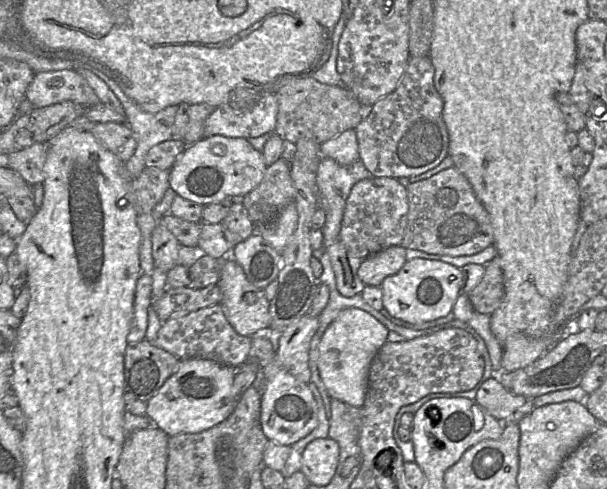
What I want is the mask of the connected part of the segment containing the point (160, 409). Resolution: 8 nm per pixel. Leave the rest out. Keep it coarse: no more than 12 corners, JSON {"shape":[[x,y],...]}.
{"shape":[[180,359],[146,402],[169,437],[215,426],[237,404],[236,369]]}

